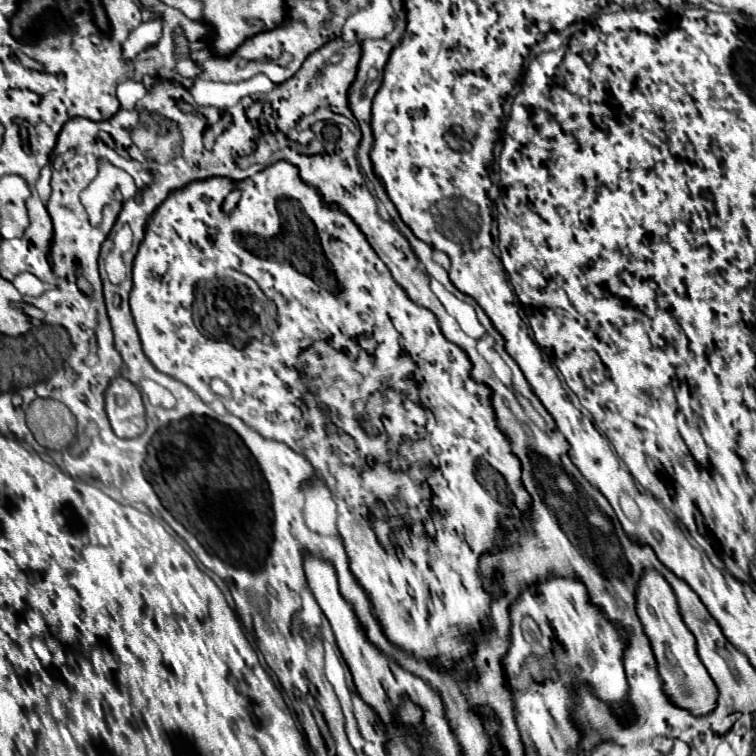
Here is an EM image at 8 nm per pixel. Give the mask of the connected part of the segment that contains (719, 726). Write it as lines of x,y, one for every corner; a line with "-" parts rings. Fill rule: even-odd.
732,712
732,714
728,714
728,716
724,716
724,718
712,718
710,716
710,724
712,724
712,730
718,734
718,736
724,736
724,734
728,734
728,730
732,728
732,724
736,722
740,718
740,714
736,714
736,712

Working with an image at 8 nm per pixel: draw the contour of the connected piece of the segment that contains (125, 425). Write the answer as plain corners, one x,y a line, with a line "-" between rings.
122,376
114,378
104,392
104,400
104,410
116,436
136,438
146,430
144,402
138,388
130,380

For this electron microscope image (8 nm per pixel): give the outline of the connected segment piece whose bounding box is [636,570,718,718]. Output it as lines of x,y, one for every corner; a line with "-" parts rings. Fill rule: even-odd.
646,570
640,584
638,584
636,612
638,612
638,618
644,626
644,634
648,634
648,640
652,642
652,650
654,650
656,664
658,664
658,674
662,678
662,690
670,698
670,702
678,708
688,710
696,718
708,716
710,712
714,712
716,698
718,698
716,684
712,682
710,674
706,672
704,664
698,658
694,634
688,630
688,626
684,624
684,620
680,616
676,596
674,596
670,584
656,570
-
666,652
670,652
678,660
682,676
678,676
670,670
668,660
666,660
-
680,684
684,684
684,688

